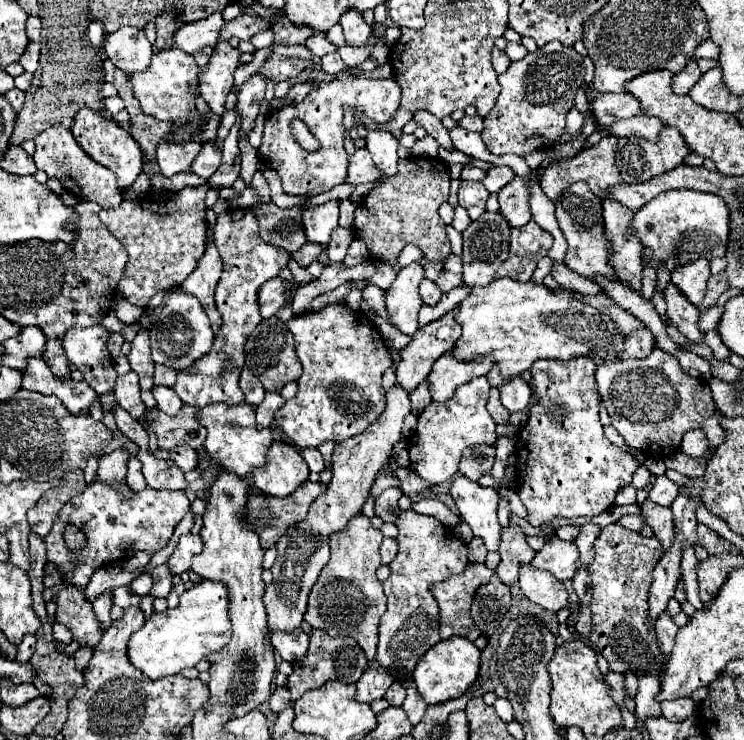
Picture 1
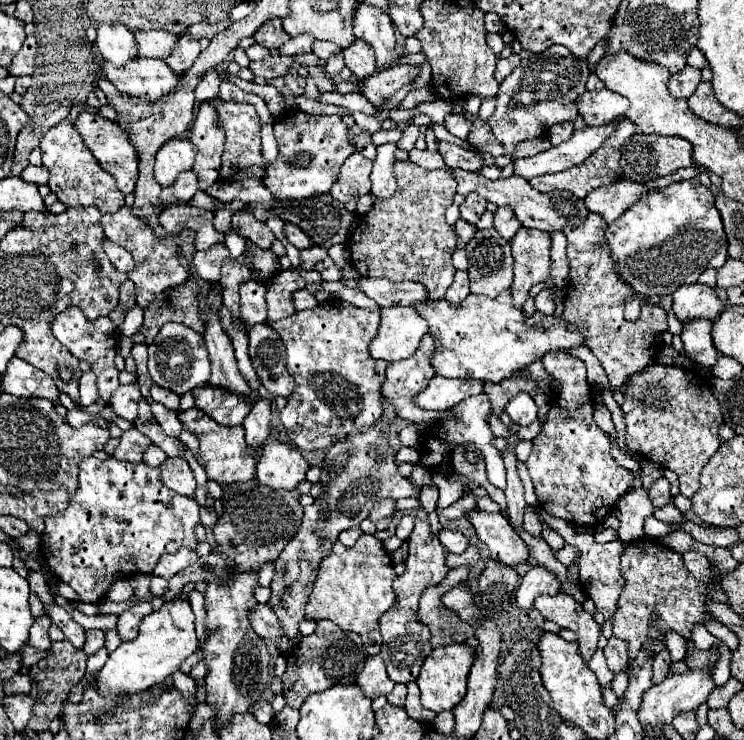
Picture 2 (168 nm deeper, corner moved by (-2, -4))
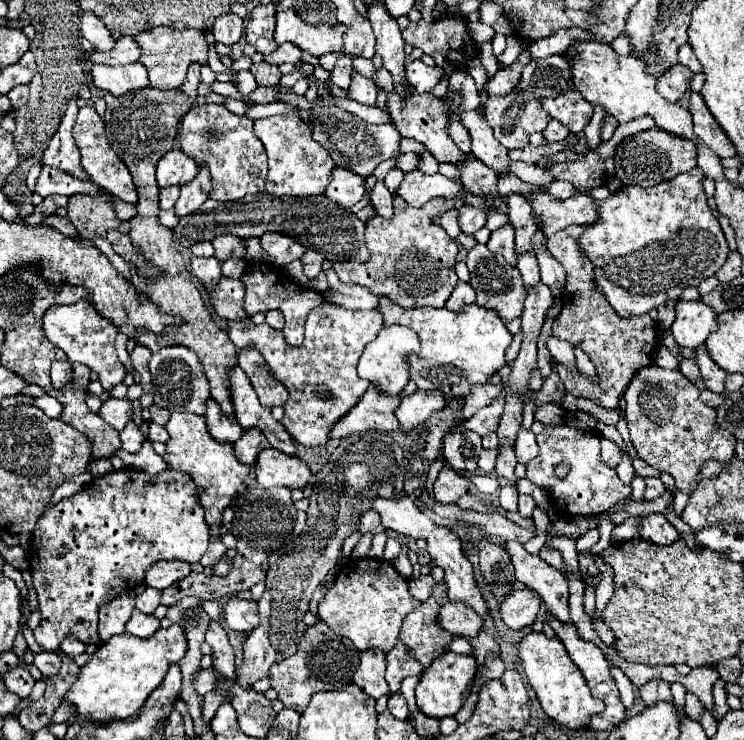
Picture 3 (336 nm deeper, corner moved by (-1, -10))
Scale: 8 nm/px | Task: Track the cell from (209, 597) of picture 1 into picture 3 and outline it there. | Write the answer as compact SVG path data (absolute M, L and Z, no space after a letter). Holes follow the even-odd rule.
M181 624L159 628L149 638L135 638L119 634L109 638L93 654L91 662L81 668L75 686L65 694L65 702L77 708L79 716L93 718L95 722L109 722L115 718L125 720L133 716L147 700L147 696L163 682L171 664L177 664L187 652L187 638Z

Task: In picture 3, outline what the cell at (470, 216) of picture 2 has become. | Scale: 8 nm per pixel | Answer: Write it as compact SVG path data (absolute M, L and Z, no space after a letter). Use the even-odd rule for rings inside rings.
M465 204L459 210L459 226L465 234L475 234L479 228L485 226L485 220L487 220L487 212L483 208L475 208L475 206Z

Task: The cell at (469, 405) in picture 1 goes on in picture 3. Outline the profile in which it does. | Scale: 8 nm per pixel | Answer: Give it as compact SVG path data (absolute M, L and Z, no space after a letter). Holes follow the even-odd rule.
M501 486L501 490L499 490L499 502L509 512L517 512L517 496L519 496L519 492L511 486Z

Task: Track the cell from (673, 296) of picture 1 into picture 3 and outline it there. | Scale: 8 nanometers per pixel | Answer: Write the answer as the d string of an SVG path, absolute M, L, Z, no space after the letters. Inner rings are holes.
M701 344L701 346L695 348L693 360L697 362L697 366L699 366L699 370L701 370L701 376L703 376L705 384L707 384L707 388L713 390L713 392L725 392L723 384L725 384L725 374L727 374L727 372L721 370L721 368L711 360L711 356L709 356L707 350L705 350L705 344Z

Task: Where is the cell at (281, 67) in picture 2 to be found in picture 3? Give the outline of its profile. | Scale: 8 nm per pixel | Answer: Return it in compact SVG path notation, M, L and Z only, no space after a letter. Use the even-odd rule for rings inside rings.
M261 62L261 64L253 64L249 70L253 72L257 84L261 84L261 86L277 86L281 80L281 70L275 64Z

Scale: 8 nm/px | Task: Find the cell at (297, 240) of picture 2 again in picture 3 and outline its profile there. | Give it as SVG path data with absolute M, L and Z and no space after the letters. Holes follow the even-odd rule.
M269 232L261 236L261 246L265 248L265 252L271 256L271 260L279 266L287 266L293 260L299 260L303 256L303 246L299 242L295 242L289 236L277 234L277 232Z

